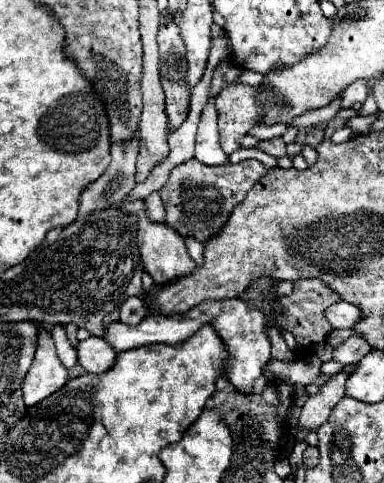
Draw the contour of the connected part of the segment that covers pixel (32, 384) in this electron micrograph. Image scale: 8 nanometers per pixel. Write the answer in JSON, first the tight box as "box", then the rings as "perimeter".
{"box":[23,322,67,406],"perimeter":[[[35,322],[39,328],[37,334],[37,350],[33,364],[23,380],[23,400],[27,406],[35,406],[39,400],[51,396],[57,388],[67,382],[67,368],[61,364],[53,338],[47,328]]]}

